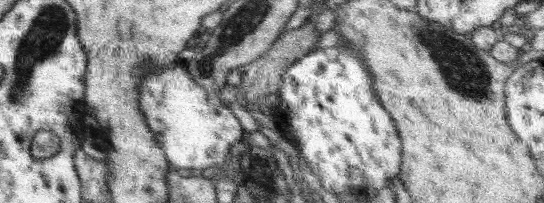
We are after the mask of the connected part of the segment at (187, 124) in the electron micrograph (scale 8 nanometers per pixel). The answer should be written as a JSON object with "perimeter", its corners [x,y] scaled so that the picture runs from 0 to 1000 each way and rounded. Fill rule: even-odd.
{"perimeter":[[[324,315],[267,369],[263,399],[256,409],[256,488],[252,493],[256,493],[259,567],[267,571],[278,650],[289,670],[292,729],[300,739],[307,793],[333,852],[371,857],[395,842],[414,793],[417,749],[426,729],[436,729],[445,685],[447,635],[419,507],[410,502],[399,453],[392,458],[366,429],[336,320]]]}

